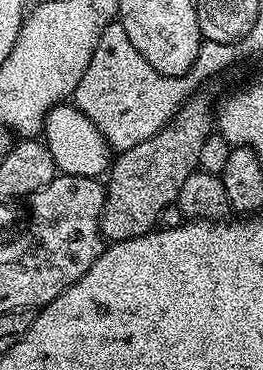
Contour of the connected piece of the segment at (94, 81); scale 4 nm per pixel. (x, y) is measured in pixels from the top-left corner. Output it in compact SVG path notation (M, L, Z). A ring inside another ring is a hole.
M121 23L110 24L100 35L88 69L74 91L73 108L92 119L111 150L123 153L159 133L178 114L182 103L190 100L197 90L194 88L213 73L224 72L237 59L238 50L237 44L221 45L207 41L200 47L190 72L183 77L169 77L160 75L160 71L156 71L156 67L132 47L132 39L128 39L128 31L124 31Z

